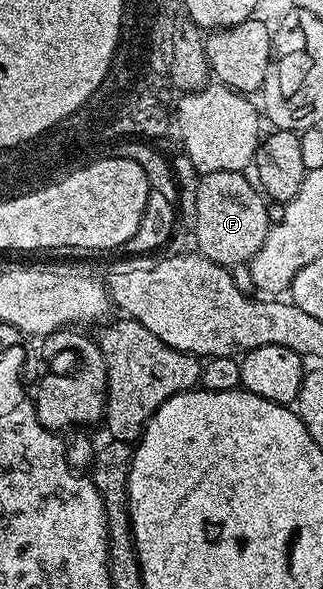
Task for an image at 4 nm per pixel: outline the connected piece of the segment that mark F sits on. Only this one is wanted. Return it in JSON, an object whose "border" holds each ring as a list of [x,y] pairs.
{"border":[[[217,171],[200,176],[197,187],[197,223],[193,236],[198,252],[213,263],[232,267],[250,262],[268,233],[267,205],[262,192],[247,182],[242,172]]]}

